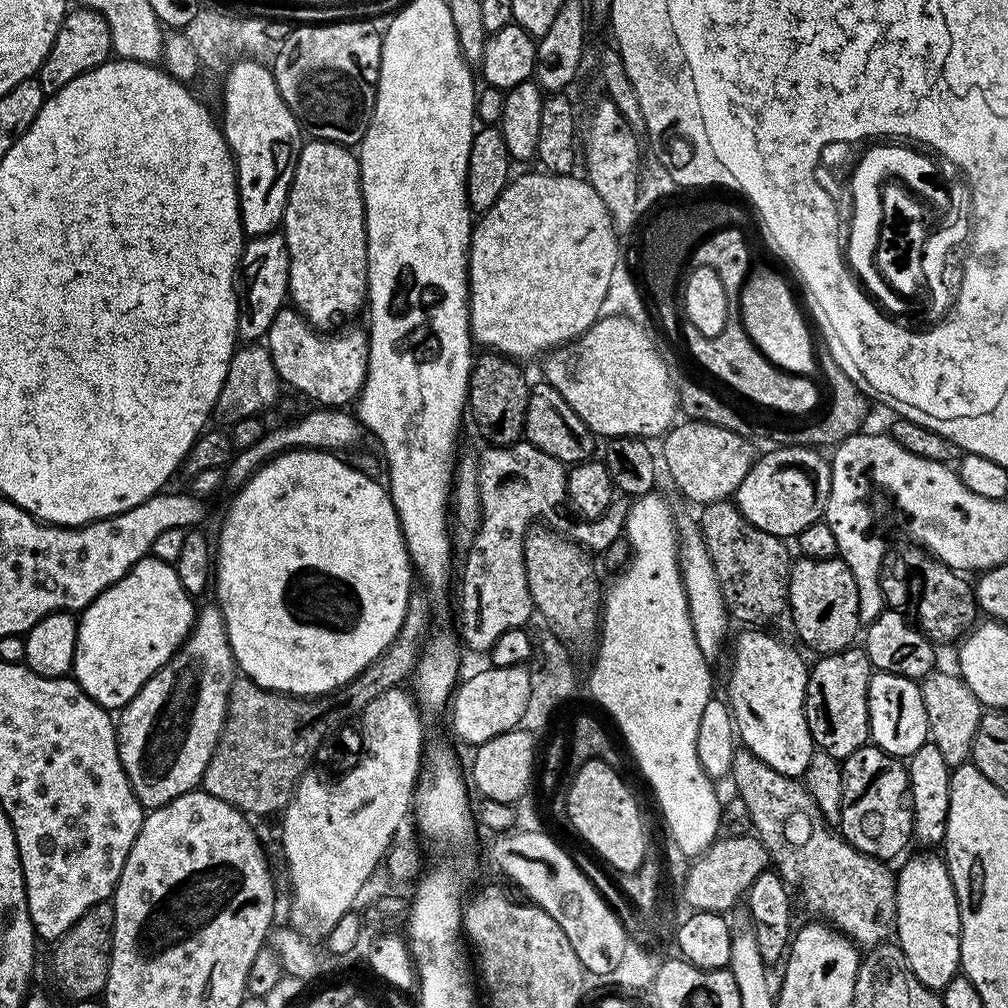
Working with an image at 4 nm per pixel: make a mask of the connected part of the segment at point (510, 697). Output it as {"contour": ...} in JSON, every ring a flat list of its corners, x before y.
{"contour":[[524,664,487,671,474,673,469,680,461,679,450,701,452,732,462,743,471,746,485,744,490,738,498,738,498,734,521,727,530,700,532,673]]}

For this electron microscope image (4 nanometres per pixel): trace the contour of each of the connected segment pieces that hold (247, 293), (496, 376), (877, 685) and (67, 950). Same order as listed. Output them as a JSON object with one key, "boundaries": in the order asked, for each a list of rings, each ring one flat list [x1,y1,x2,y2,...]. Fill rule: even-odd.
{"boundaries":[[[279,231,267,236,251,237,244,245,238,269,238,311,236,313,236,335,244,342,260,342,270,330,270,322,289,303,290,258,288,247]],[[491,350,481,351,474,359,468,378,466,401,481,436,493,447,517,443,523,437,525,410,529,402,530,380,524,376,519,363]],[[873,671,868,687,870,710,870,740,883,752,910,758,924,744,929,743,928,719,921,685,917,681,893,672]],[[111,903,95,904,55,941,52,952,52,972,60,988,72,1002,99,997,106,986,112,957,112,923,114,910]]]}

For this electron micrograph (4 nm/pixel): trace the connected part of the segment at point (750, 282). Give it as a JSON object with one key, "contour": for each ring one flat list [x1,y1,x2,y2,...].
{"contour":[[764,270,751,271,740,294,738,311,748,337,772,364,797,374,813,371,816,363,808,326,789,286,778,275]]}

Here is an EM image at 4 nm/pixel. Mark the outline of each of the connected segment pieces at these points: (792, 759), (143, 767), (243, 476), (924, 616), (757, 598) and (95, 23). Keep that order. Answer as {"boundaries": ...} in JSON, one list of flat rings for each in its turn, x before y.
{"boundaries":[[[744,630,736,640,736,653,732,656,732,673,728,676,728,696,730,711,739,743,747,751,753,752,766,766,778,770,778,774,803,777,810,766,814,751,812,735,806,726,804,699,808,685,809,665,788,644,783,644,776,636,764,630]],[[201,607,197,611,196,623,192,625,192,632,180,651,175,652,149,678,127,706,119,709,118,719,115,721,120,761,138,802,145,810,166,806,174,802,174,798,197,791,201,787,204,771,210,758,216,753,224,729,230,686,238,675,238,669,230,650,224,616,219,607,211,607]],[[323,406,313,407,313,412,292,420,289,424,280,424,277,428,269,427,254,446,239,449,233,455,232,461,222,472,222,484,226,489,238,490,267,460,281,456,283,452,294,452,302,448,310,448,317,453,336,452,340,448,348,448,351,444,359,442,366,436,366,429,359,419,351,411,344,408,326,408]],[[924,554,924,557,914,563,914,574,922,582,918,590,918,600,920,605,916,612,920,615,918,627,933,645,940,644,955,645,973,627,974,621,978,616,978,605,976,594,971,583,967,584,965,577,961,573,947,568,940,563,935,556]],[[731,499,716,500,713,504,703,505,699,509,698,523,700,533,706,542,706,550,710,554,710,562,714,562,714,574,720,583,722,598,728,607,729,617,733,621,741,620,744,626,760,626,763,620,772,620,775,616,785,615,788,608,788,583,793,561,788,560,788,548,781,537,766,534,766,530,758,530,736,509]],[[76,6,65,15,62,26,54,38,54,46,50,46,50,54,46,54,34,79,42,86,45,97,50,97,58,94,62,86,74,82,74,78,94,70,99,64,106,63,112,55,110,26,106,26,106,18,102,18,102,14,94,10]]]}

